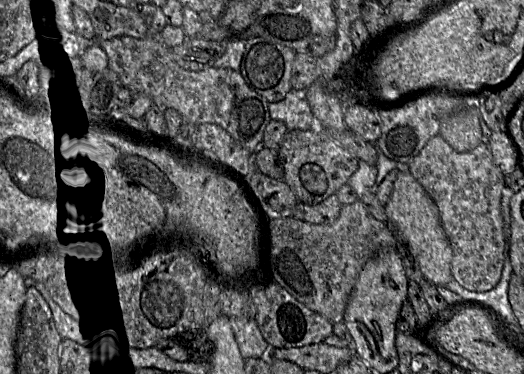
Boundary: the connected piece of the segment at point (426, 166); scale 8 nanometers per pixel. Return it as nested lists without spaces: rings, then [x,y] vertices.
[[[440,135],[432,137],[408,163],[412,176],[436,203],[450,242],[454,279],[469,291],[486,292],[499,283],[506,259],[507,236],[501,213],[505,175],[495,165],[488,144],[470,152],[455,151]]]

